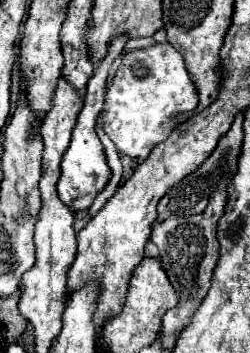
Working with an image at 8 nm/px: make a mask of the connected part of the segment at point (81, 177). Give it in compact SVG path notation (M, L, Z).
M116 37L112 41L110 49L108 49L108 55L96 65L94 75L88 81L84 107L82 107L78 123L76 123L76 127L72 131L70 147L68 147L68 151L64 153L64 159L62 159L62 175L60 175L60 181L58 181L58 195L72 209L72 213L78 213L80 209L88 209L92 205L92 201L96 199L96 195L108 185L110 175L112 175L112 171L110 171L110 167L106 163L104 147L102 147L100 137L96 133L96 121L98 121L98 115L100 115L102 105L104 105L104 87L106 87L108 69L114 63L114 59L122 53L126 41L128 41L128 37Z

